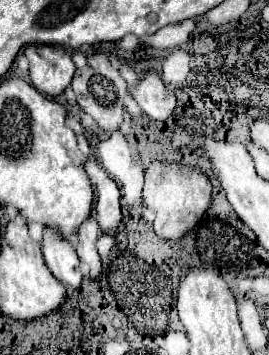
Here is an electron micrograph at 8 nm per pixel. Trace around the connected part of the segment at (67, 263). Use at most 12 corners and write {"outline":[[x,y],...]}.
{"outline":[[44,229],[44,261],[66,287],[80,289],[78,255],[54,229]]}

